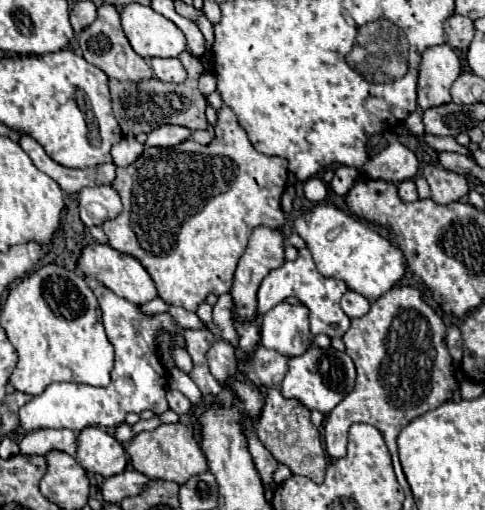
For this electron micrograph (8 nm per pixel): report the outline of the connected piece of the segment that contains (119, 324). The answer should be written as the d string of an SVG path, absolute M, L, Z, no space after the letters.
M96 286L94 294L104 314L106 336L114 346L112 382L106 388L94 388L72 382L50 384L42 394L34 396L30 402L26 402L20 408L18 416L22 428L26 430L70 428L74 432L80 432L86 426L114 428L122 424L124 416L130 412L140 414L142 410L152 410L154 414L162 414L168 410L166 402L168 382L166 382L166 372L156 354L156 330L164 328L176 332L174 320L170 318L170 314L144 316L134 304L116 296L106 286Z

